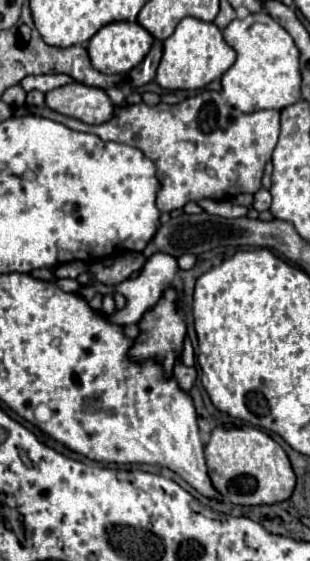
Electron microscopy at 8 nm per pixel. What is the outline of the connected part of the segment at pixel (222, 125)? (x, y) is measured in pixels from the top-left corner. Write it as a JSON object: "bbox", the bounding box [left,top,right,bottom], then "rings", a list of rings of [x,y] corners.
{"bbox":[28,90,280,212],"rings":[[[204,90],[178,104],[130,104],[116,106],[114,116],[98,126],[84,124],[76,118],[58,114],[46,106],[28,106],[32,114],[58,120],[72,130],[90,132],[102,140],[126,142],[136,146],[142,154],[154,162],[160,190],[156,204],[160,212],[182,208],[186,202],[198,202],[204,198],[224,200],[242,192],[256,194],[262,188],[262,174],[266,162],[272,158],[280,132],[278,110],[258,110],[244,114],[232,108],[222,92]]]}

